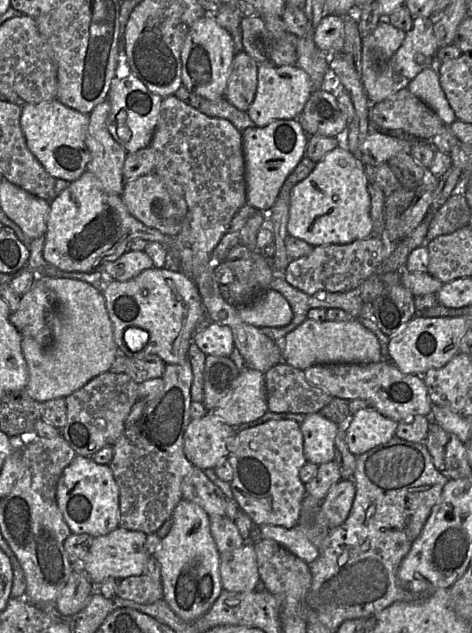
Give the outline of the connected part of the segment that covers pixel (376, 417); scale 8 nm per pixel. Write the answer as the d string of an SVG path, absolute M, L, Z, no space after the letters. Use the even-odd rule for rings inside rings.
M373 408L357 411L343 427L349 451L359 456L388 442L395 435L397 424Z

